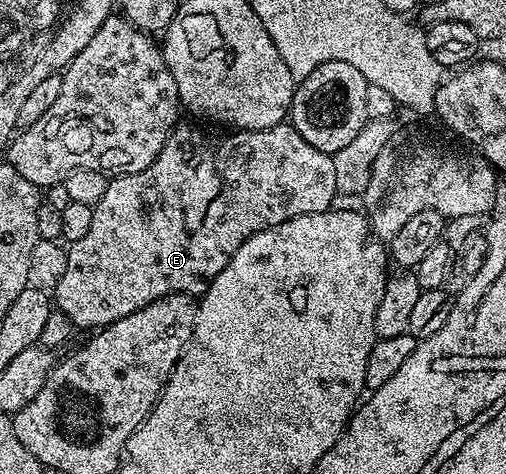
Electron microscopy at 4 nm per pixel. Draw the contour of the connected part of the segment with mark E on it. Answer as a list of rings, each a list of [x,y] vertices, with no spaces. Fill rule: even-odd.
[[[281,124],[262,128],[261,130],[236,130],[224,132],[228,134],[211,134],[208,130],[199,130],[196,126],[177,125],[172,135],[166,140],[162,152],[142,172],[133,174],[120,174],[109,181],[106,188],[106,196],[98,200],[93,209],[94,221],[90,224],[90,232],[82,236],[82,240],[71,243],[67,247],[68,259],[66,260],[66,273],[56,285],[54,291],[55,305],[77,327],[92,326],[91,328],[103,328],[111,322],[122,320],[122,316],[130,316],[130,312],[138,312],[146,308],[154,300],[164,298],[167,294],[190,294],[202,296],[208,290],[208,285],[230,264],[234,252],[250,240],[258,232],[262,232],[267,226],[277,226],[291,218],[306,216],[314,212],[326,212],[333,209],[335,198],[338,198],[336,184],[335,160],[333,155],[320,152],[314,148],[291,124]]]

